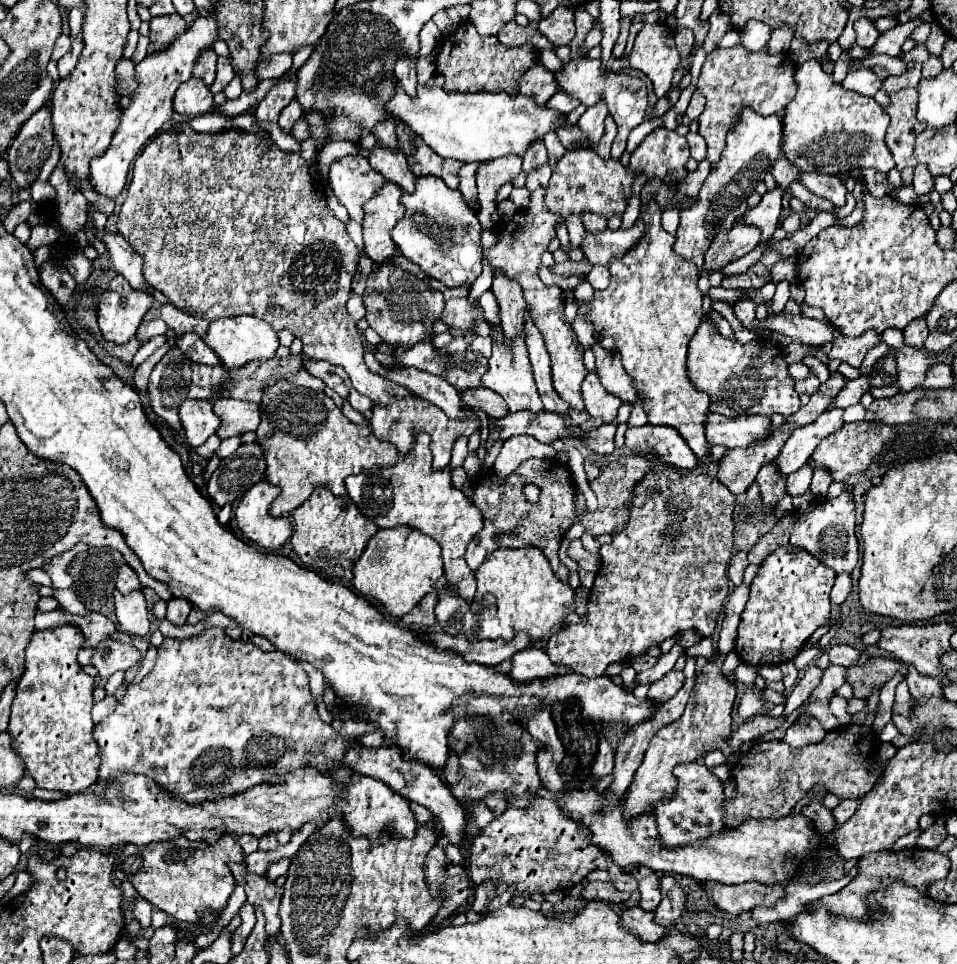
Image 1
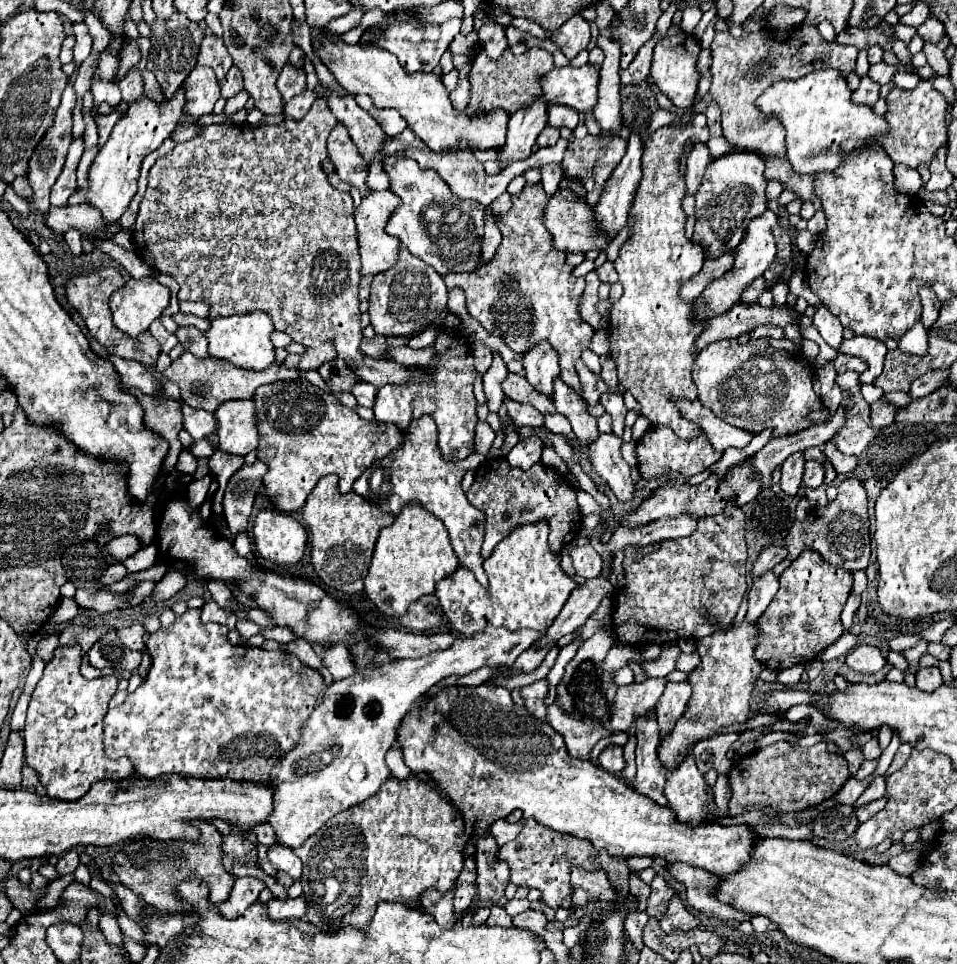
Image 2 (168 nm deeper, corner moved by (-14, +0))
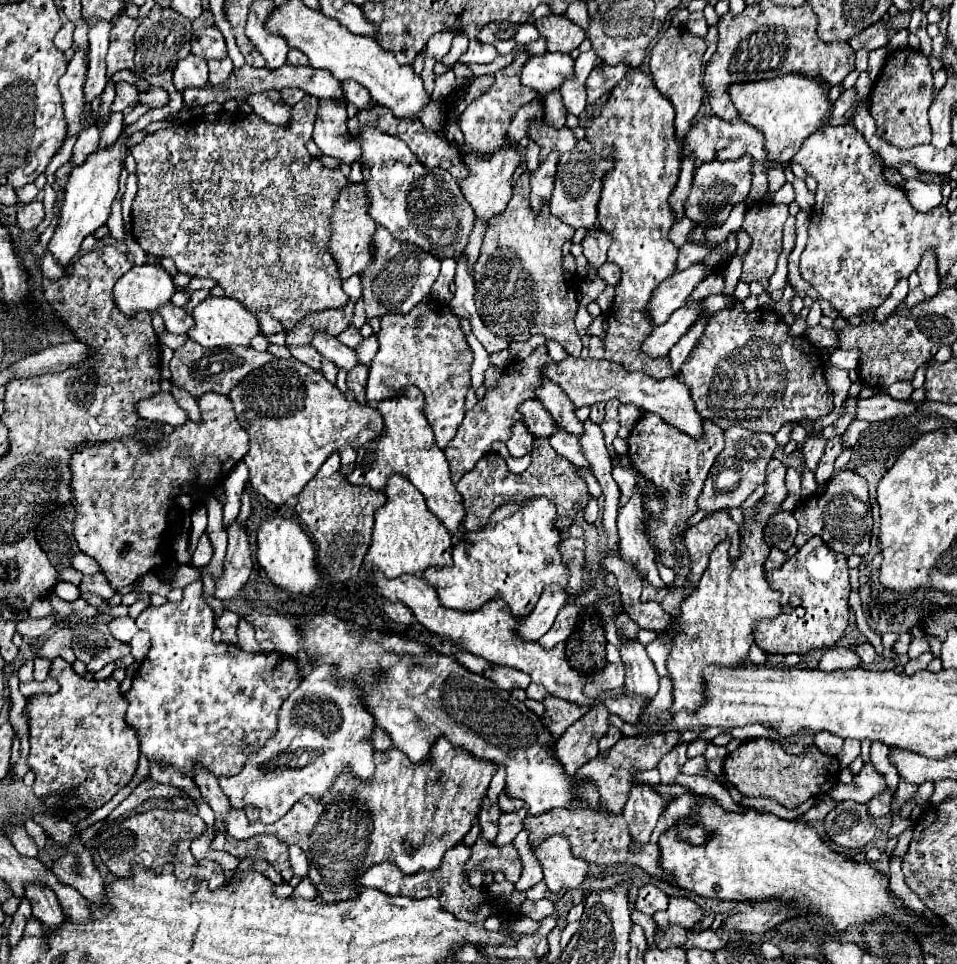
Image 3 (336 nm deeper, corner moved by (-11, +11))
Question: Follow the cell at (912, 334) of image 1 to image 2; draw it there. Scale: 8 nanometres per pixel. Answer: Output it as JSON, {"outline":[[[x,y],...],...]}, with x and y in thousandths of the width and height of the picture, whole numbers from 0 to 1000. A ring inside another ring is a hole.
{"outline":[[[970,298],[961,300],[961,308],[963,308],[963,337],[966,341],[972,341],[972,337],[976,337],[976,333],[980,331],[982,312],[980,308],[976,308],[976,304],[972,304]]]}

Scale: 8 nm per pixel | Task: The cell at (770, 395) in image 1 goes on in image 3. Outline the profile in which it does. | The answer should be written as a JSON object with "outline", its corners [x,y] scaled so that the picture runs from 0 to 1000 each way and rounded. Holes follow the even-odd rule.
{"outline":[[[774,313],[755,320],[741,330],[737,344],[722,363],[720,373],[714,378],[707,392],[720,400],[726,425],[755,446],[762,442],[774,442],[789,448],[810,450],[822,438],[835,438],[839,434],[854,436],[856,432],[868,429],[873,423],[852,359],[841,349],[824,349],[824,338],[808,322],[791,320],[787,324],[776,324]]]}

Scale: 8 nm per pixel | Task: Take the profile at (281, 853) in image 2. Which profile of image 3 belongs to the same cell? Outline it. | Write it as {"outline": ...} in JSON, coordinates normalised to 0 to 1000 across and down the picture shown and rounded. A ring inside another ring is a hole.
{"outline":[[[302,878],[302,888],[304,888],[304,898],[310,909],[321,907],[321,888],[312,878]]]}

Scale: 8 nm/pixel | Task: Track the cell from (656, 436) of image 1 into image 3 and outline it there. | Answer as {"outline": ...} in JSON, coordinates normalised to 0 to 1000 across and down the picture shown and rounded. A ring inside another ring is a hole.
{"outline":[[[672,429],[672,434],[664,440],[657,450],[657,477],[659,483],[676,496],[687,508],[691,508],[691,517],[695,519],[689,535],[680,535],[674,541],[674,554],[678,562],[691,577],[691,585],[701,591],[707,591],[705,560],[714,558],[714,552],[720,548],[720,537],[728,531],[728,517],[739,498],[741,485],[745,483],[749,471],[755,467],[755,446],[747,440],[737,440],[737,456],[726,456],[718,450],[710,450],[710,446],[697,442],[687,429]]]}

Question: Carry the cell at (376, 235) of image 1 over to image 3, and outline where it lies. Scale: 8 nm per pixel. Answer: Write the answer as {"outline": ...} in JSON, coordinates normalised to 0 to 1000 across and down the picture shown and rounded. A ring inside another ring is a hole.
{"outline":[[[363,191],[354,205],[350,207],[350,218],[344,230],[346,247],[344,247],[344,259],[354,276],[354,286],[363,290],[369,284],[377,284],[388,274],[388,245],[394,237],[390,226],[383,222],[386,205],[381,201],[381,191]]]}

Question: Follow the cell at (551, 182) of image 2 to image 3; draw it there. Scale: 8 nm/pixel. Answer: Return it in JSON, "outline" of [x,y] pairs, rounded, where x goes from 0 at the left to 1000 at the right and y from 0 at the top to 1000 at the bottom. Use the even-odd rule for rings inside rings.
{"outline":[[[588,131],[588,133],[584,133],[584,135],[582,135],[580,147],[582,147],[582,156],[584,156],[584,158],[592,158],[592,156],[597,156],[597,154],[601,151],[603,143],[599,141],[597,133],[590,133],[590,131]]]}

